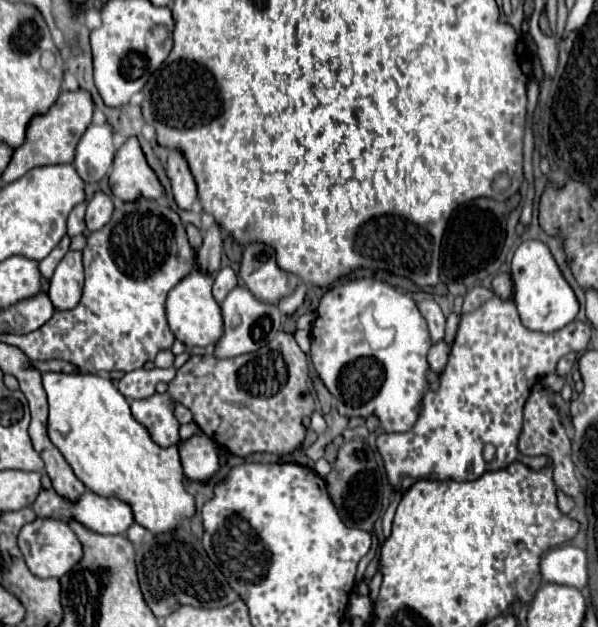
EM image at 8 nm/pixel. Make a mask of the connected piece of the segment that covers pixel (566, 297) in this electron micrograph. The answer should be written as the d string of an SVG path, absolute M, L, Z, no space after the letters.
M525 240L511 262L511 276L515 284L513 302L517 304L521 322L529 330L555 332L565 328L579 314L579 300L559 270L549 246L541 240Z

